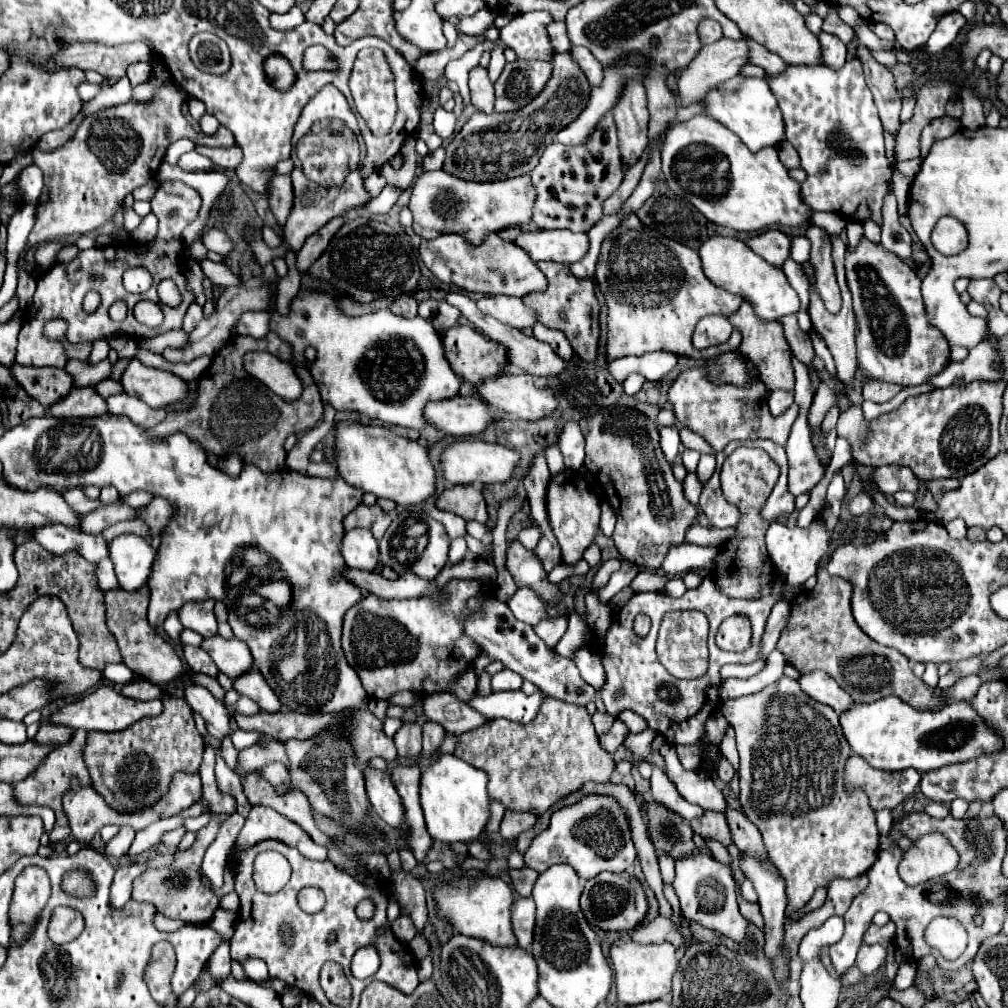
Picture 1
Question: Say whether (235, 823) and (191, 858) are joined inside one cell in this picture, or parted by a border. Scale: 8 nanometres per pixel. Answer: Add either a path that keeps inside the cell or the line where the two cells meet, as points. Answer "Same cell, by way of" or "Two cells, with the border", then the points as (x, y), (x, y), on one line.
Two cells, with the border (201, 874), (202, 863), (204, 861), (206, 851), (208, 850), (210, 843), (214, 841), (215, 836), (218, 834), (221, 824)

